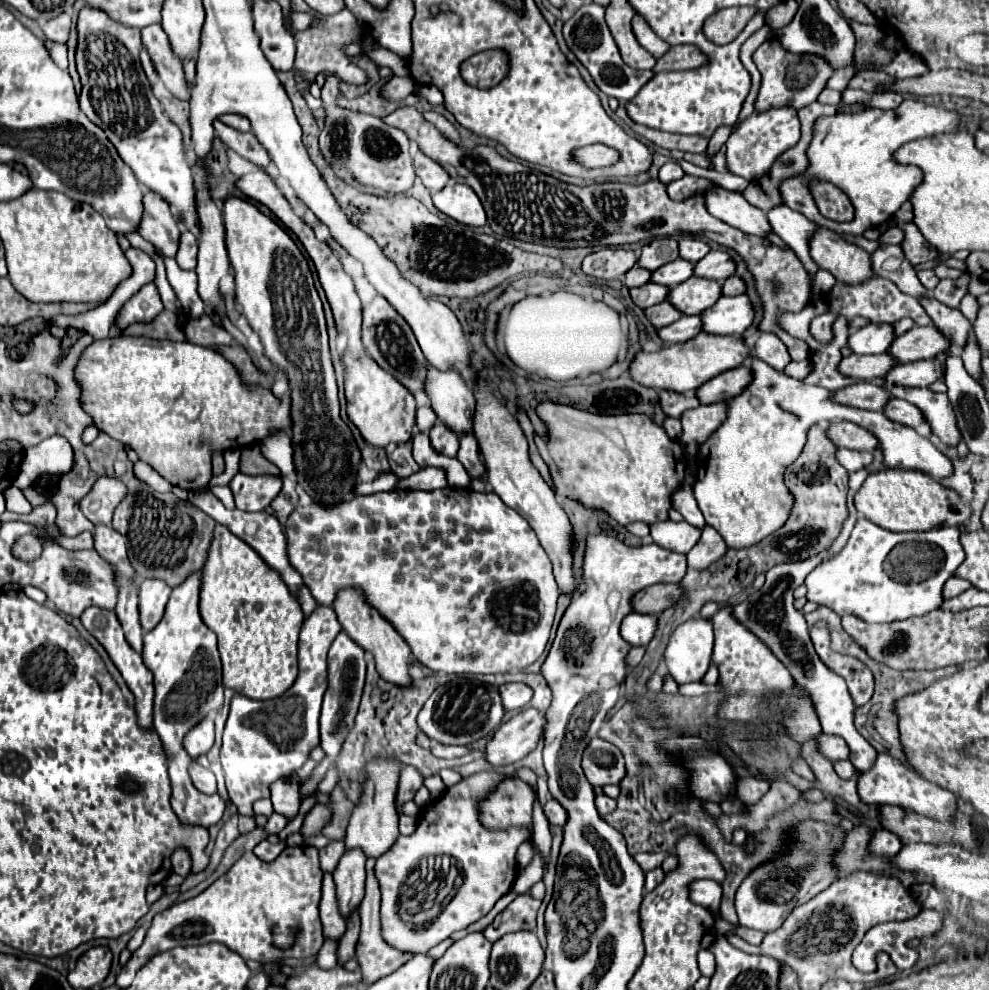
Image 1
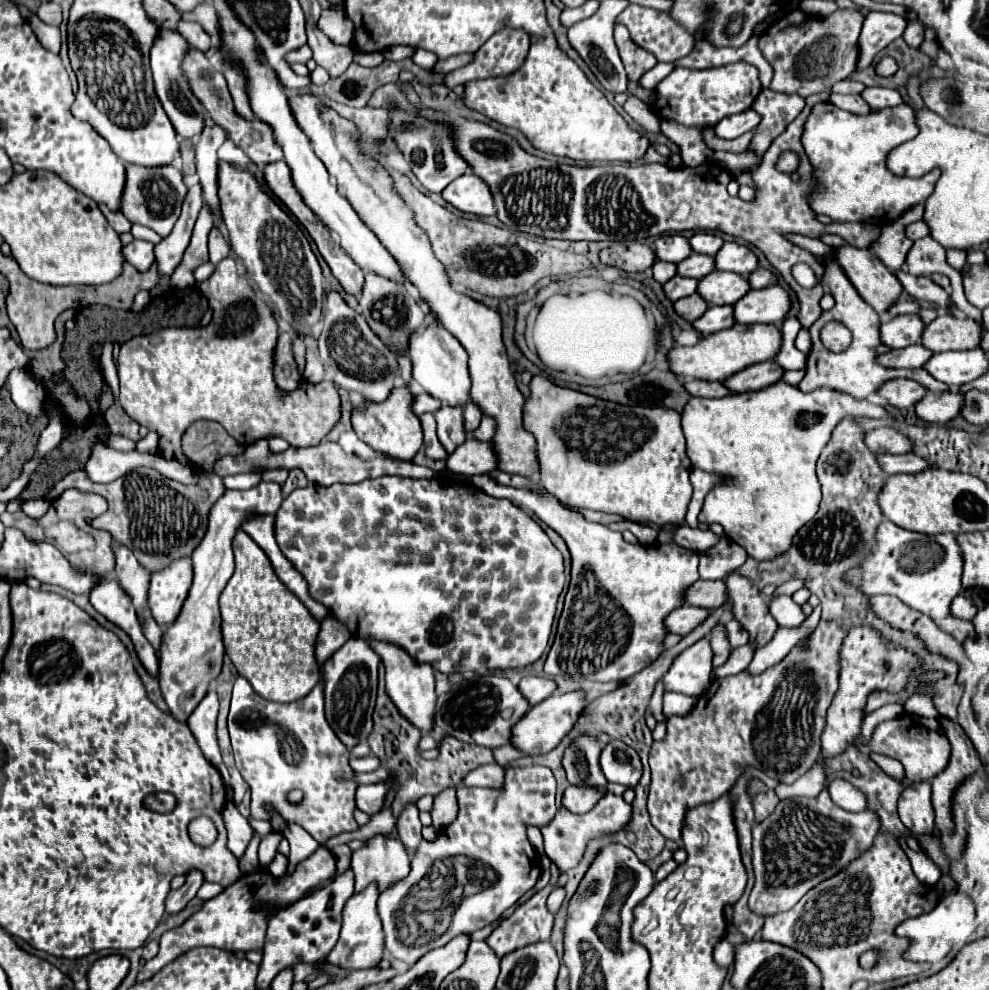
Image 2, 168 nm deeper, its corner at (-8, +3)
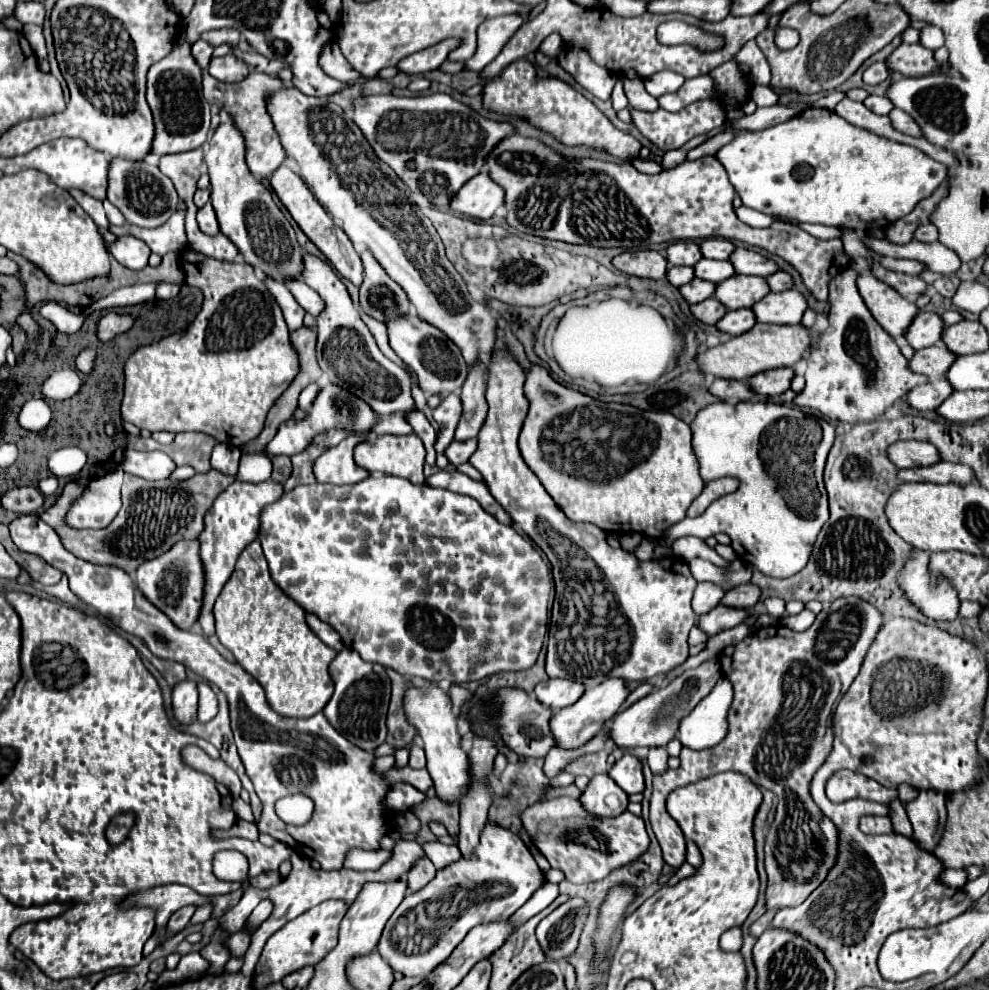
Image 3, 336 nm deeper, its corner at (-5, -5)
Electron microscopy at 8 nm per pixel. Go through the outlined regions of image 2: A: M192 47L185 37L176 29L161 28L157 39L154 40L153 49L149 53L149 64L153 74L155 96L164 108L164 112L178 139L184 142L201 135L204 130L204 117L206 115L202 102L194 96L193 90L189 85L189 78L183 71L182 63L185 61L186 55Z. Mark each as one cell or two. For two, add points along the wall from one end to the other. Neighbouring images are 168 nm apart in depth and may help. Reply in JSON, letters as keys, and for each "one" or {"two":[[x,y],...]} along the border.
{"A":"one"}

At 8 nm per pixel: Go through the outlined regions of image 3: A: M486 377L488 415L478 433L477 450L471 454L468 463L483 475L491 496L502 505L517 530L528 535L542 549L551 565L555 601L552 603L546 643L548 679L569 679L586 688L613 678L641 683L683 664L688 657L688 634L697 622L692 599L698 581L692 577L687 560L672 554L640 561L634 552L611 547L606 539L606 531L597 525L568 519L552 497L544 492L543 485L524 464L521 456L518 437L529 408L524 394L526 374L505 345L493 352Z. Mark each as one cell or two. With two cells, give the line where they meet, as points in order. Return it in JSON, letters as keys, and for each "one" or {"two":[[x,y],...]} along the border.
{"A":"one"}

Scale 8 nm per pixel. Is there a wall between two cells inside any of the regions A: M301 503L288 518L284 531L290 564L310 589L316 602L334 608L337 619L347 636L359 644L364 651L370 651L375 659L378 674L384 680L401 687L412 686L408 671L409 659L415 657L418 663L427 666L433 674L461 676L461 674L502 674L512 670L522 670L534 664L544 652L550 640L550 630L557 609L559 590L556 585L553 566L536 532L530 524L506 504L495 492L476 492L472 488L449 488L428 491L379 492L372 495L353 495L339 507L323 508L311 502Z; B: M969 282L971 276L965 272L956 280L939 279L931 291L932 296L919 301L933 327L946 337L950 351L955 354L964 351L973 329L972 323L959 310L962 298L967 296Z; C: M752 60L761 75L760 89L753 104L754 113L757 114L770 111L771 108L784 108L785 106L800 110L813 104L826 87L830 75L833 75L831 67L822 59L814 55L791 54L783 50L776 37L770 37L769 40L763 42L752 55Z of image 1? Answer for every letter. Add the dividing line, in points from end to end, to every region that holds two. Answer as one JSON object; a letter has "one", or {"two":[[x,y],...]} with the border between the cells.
{"A":{"two":[[332,604],[341,587],[360,588],[365,599],[406,642],[412,655]]},"B":{"two":[[932,297],[950,307],[958,309]]},"C":"one"}

